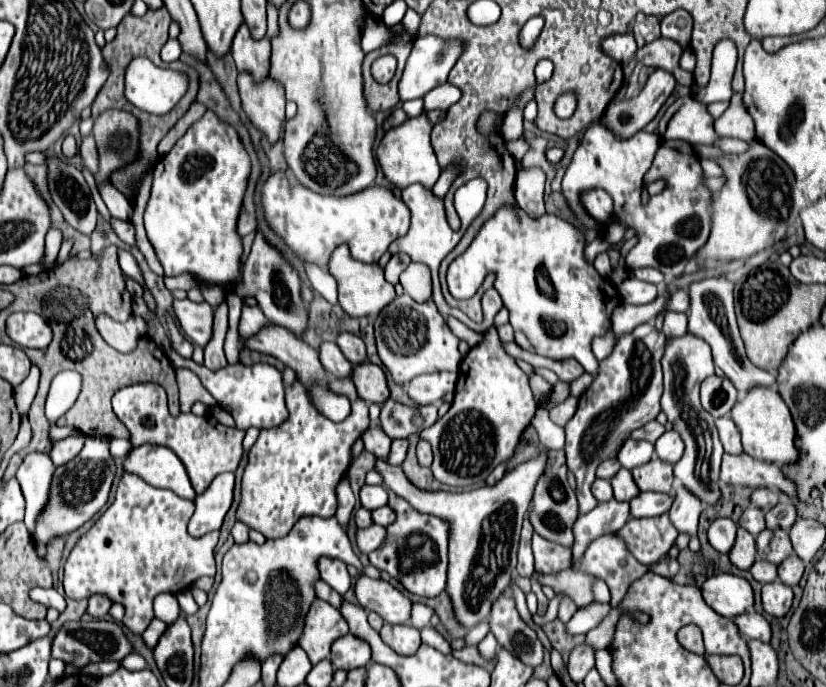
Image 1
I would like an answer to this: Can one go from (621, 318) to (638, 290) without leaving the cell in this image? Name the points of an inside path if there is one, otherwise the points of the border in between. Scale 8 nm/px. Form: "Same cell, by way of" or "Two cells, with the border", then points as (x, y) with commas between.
Two cells, with the border (622, 303), (632, 305), (645, 305), (654, 301), (654, 299), (657, 299), (661, 291)

